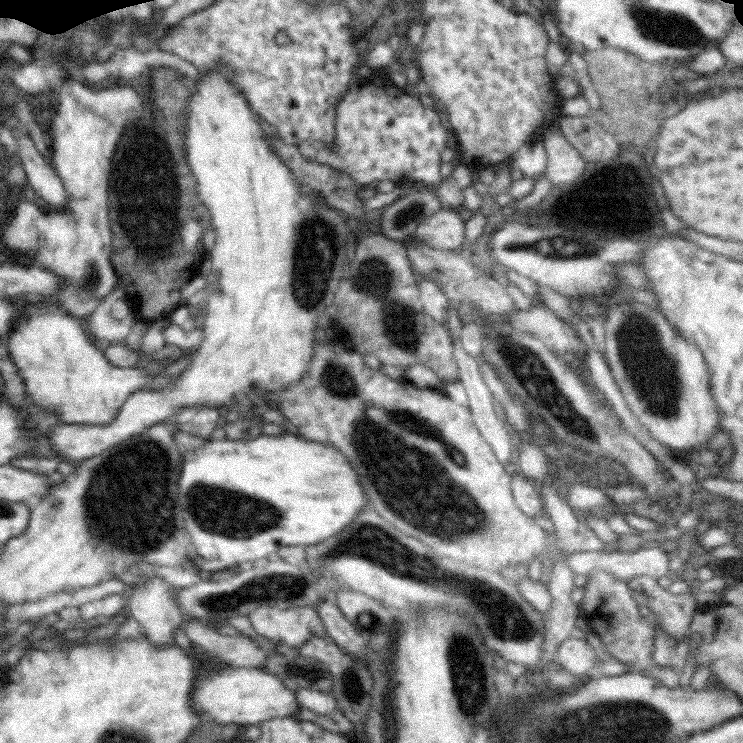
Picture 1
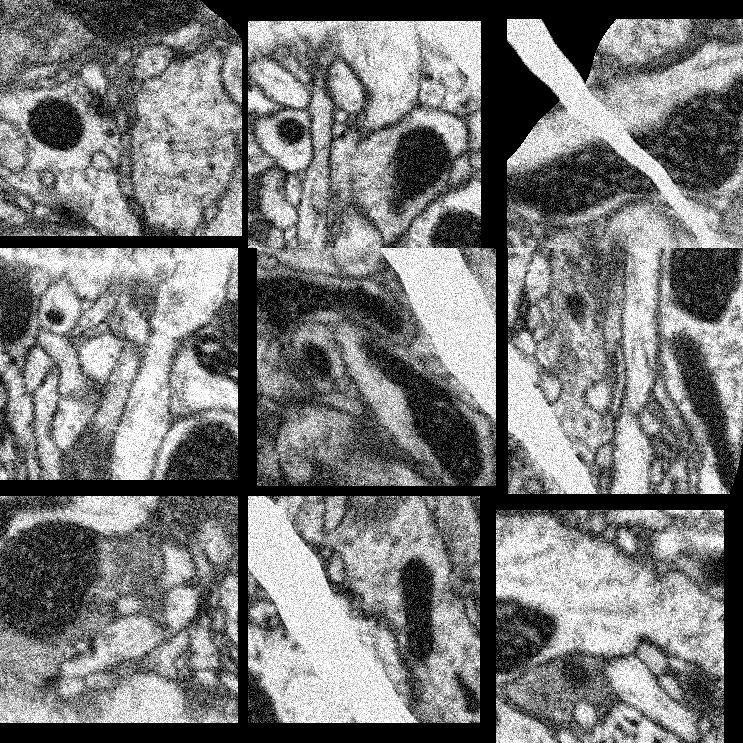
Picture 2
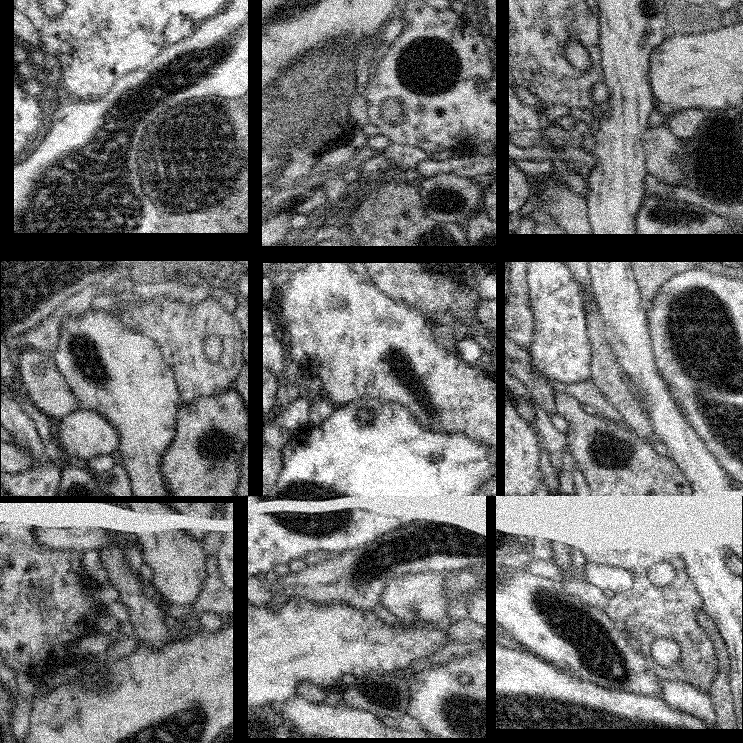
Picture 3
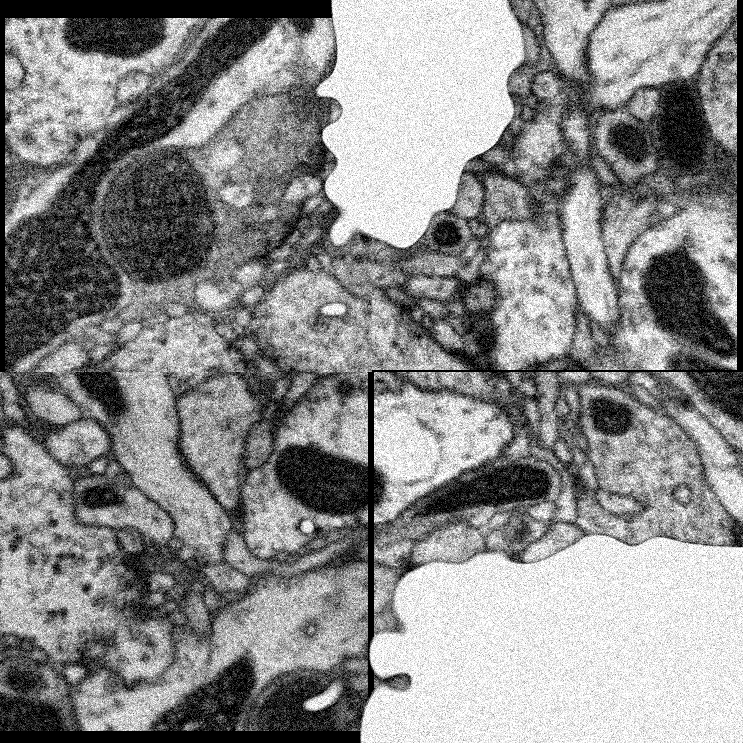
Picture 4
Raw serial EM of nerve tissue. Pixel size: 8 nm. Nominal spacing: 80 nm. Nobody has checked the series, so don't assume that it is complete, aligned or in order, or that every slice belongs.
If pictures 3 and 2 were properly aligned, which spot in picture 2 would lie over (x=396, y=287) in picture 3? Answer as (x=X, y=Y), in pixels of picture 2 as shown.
(x=447, y=508)

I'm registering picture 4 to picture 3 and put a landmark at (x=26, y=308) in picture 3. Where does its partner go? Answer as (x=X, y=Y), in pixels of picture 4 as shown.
(x=25, y=356)

